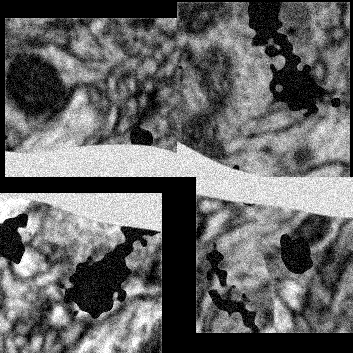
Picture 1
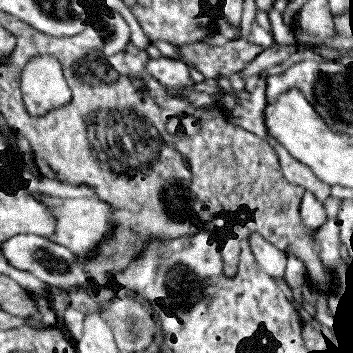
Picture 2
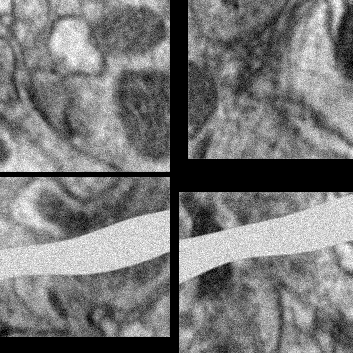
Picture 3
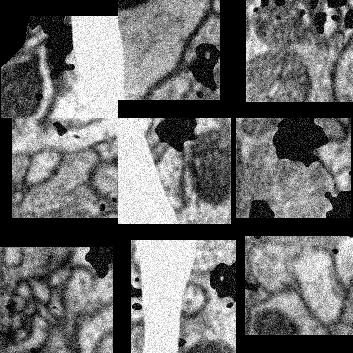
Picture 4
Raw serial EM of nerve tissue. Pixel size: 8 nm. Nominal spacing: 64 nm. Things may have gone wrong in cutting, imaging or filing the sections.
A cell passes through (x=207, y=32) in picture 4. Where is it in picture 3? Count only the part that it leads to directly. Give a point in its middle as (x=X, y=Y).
(x=218, y=19)

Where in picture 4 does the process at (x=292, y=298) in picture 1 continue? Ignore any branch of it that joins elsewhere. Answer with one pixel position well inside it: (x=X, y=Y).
(x=348, y=253)

